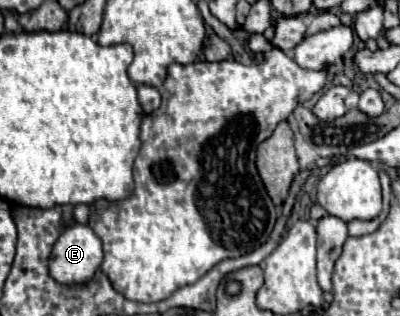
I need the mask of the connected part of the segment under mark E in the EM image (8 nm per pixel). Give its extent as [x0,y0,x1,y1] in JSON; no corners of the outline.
[50,217,102,285]

